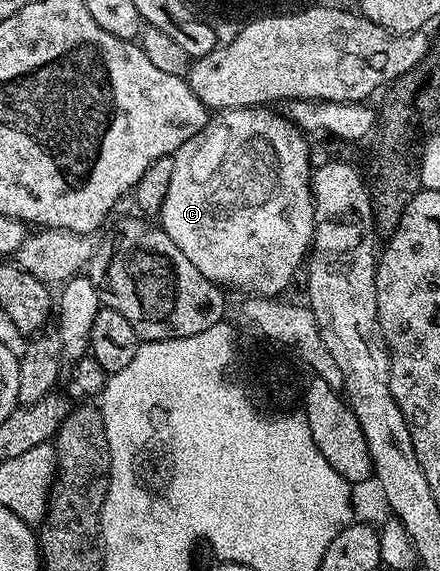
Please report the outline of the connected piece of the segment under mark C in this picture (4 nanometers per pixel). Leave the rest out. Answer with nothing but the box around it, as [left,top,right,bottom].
[160,107,316,296]

